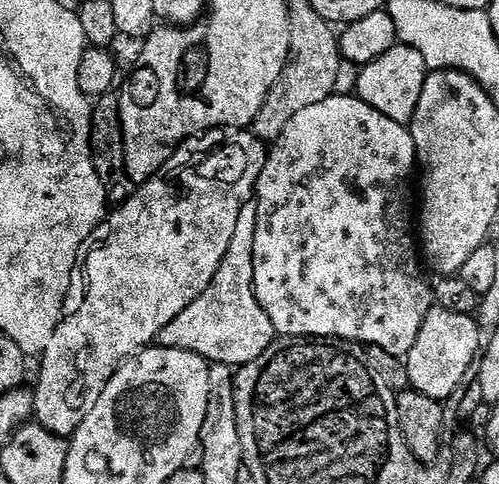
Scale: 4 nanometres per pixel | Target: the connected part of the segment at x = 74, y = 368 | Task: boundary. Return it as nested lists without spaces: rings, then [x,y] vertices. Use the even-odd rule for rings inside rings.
[[[255,133],[245,134],[248,135],[245,136],[244,143],[228,142],[225,146],[218,147],[209,158],[202,159],[193,170],[182,171],[180,186],[175,186],[172,182],[160,182],[161,180],[143,183],[137,189],[140,191],[133,198],[126,199],[117,210],[115,207],[107,219],[101,222],[98,229],[93,232],[82,258],[82,274],[84,270],[85,276],[88,277],[88,291],[84,294],[84,303],[73,314],[71,311],[61,321],[60,327],[54,332],[54,340],[50,340],[50,344],[39,359],[39,362],[41,361],[40,375],[36,378],[32,399],[34,418],[39,426],[48,429],[49,432],[62,439],[71,439],[82,424],[82,420],[86,420],[86,416],[90,416],[90,412],[94,412],[94,404],[98,404],[102,392],[106,392],[106,384],[110,384],[110,380],[116,375],[116,367],[121,362],[139,354],[142,348],[151,347],[159,339],[162,328],[166,328],[166,324],[170,324],[170,320],[174,320],[174,316],[178,316],[178,312],[186,312],[186,308],[190,308],[190,304],[194,304],[194,300],[198,300],[198,296],[202,296],[202,292],[206,292],[210,280],[214,280],[214,272],[218,272],[218,264],[222,264],[222,256],[226,256],[226,248],[230,248],[230,240],[234,240],[234,228],[238,228],[238,220],[245,213],[244,205],[247,202],[249,205],[253,201],[256,193],[256,181],[268,159],[269,147],[257,138]]]

